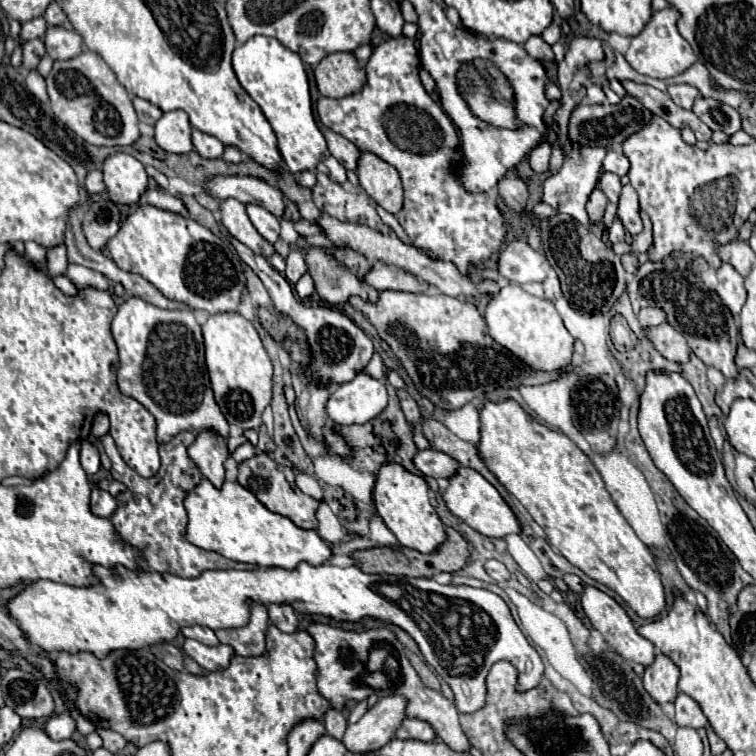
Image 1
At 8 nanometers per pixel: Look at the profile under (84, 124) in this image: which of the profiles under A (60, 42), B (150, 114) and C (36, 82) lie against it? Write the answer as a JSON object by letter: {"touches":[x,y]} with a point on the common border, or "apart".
{"A":{"touches":[68,59]},"B":{"touches":[134,110]},"C":{"touches":[46,89]}}

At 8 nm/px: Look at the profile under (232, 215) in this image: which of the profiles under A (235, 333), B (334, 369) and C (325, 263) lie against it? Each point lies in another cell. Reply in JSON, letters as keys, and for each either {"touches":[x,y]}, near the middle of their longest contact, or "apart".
{"A":"apart","B":{"touches":[241,241]},"C":"apart"}

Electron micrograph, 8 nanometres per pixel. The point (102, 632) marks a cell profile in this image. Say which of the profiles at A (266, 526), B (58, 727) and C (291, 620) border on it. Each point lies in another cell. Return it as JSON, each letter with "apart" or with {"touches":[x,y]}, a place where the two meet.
{"A":{"touches":[297,565]},"B":"apart","C":{"touches":[287,603]}}

